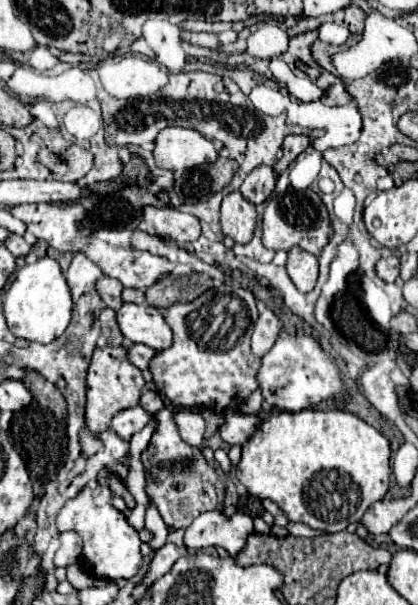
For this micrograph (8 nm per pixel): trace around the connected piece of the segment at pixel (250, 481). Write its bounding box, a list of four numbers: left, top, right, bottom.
[237,410,391,532]

